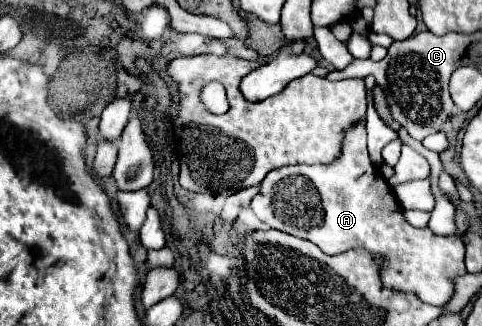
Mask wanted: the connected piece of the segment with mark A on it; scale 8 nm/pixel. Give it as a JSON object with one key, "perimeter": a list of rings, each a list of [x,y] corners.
{"perimeter":[[[364,122],[346,130],[342,152],[332,164],[296,164],[272,170],[250,206],[260,222],[310,240],[326,254],[352,248],[368,250],[382,264],[380,280],[386,288],[412,292],[424,304],[446,306],[454,296],[454,278],[466,274],[462,238],[436,236],[430,228],[414,228],[406,222],[394,190],[370,160]]]}

